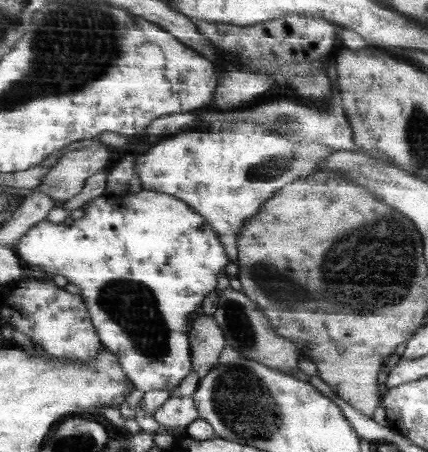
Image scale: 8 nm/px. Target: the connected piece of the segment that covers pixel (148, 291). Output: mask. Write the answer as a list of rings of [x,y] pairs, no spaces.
[[[144,190],[121,197],[104,192],[82,207],[85,214],[72,225],[44,220],[33,227],[18,243],[19,259],[24,267],[64,276],[81,290],[103,345],[119,357],[137,389],[144,393],[176,389],[193,371],[191,332],[195,313],[210,293],[217,292],[220,273],[231,262],[224,242],[204,216],[167,193]]]

